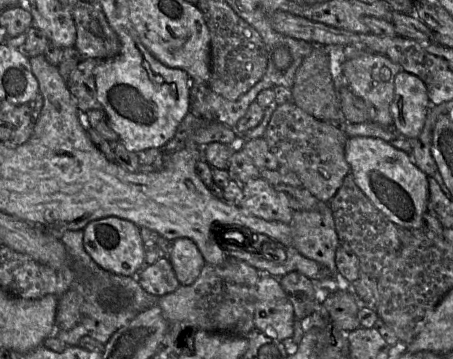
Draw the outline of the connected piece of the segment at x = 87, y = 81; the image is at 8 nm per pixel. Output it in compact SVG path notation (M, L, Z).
M81 60L70 76L67 86L80 112L102 109L95 84L95 68L100 60Z

